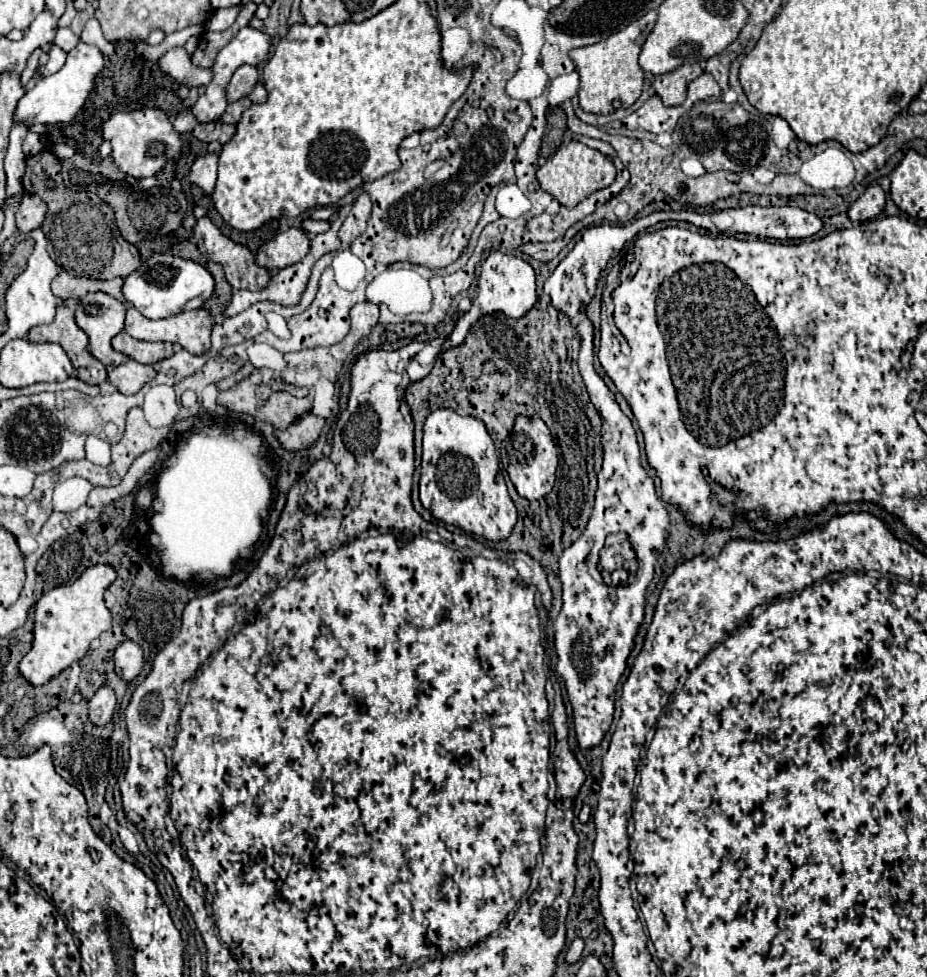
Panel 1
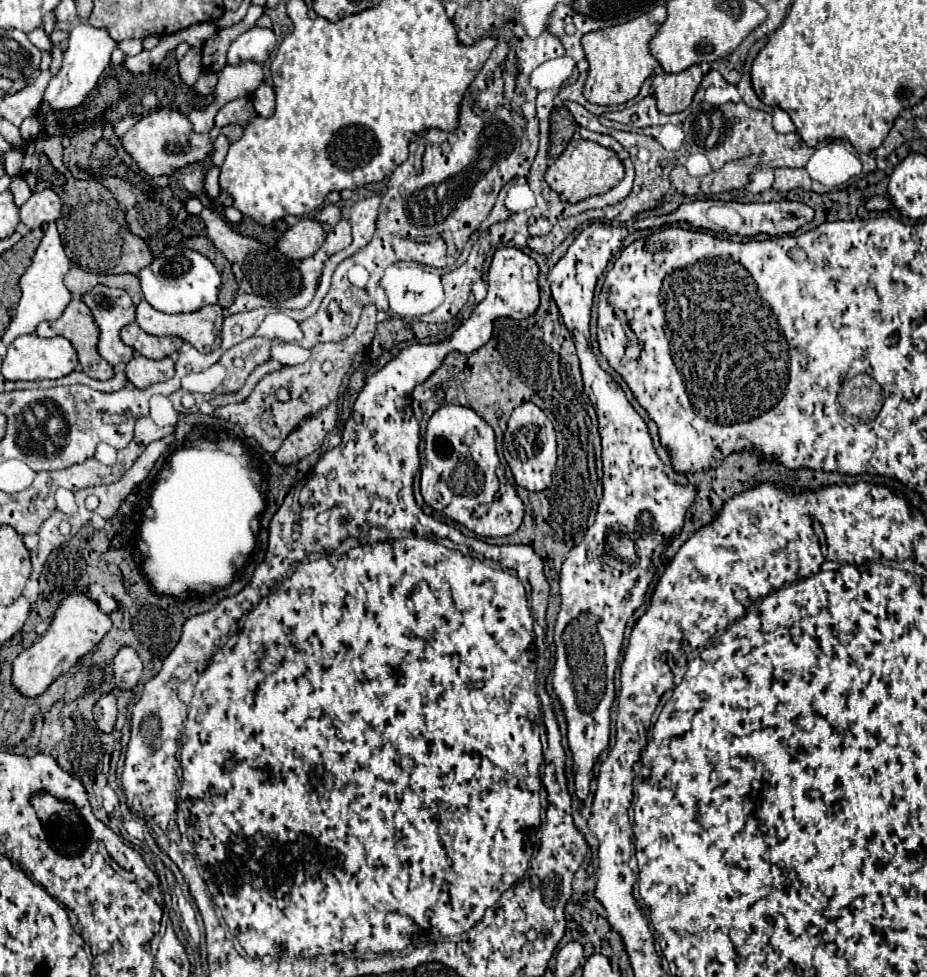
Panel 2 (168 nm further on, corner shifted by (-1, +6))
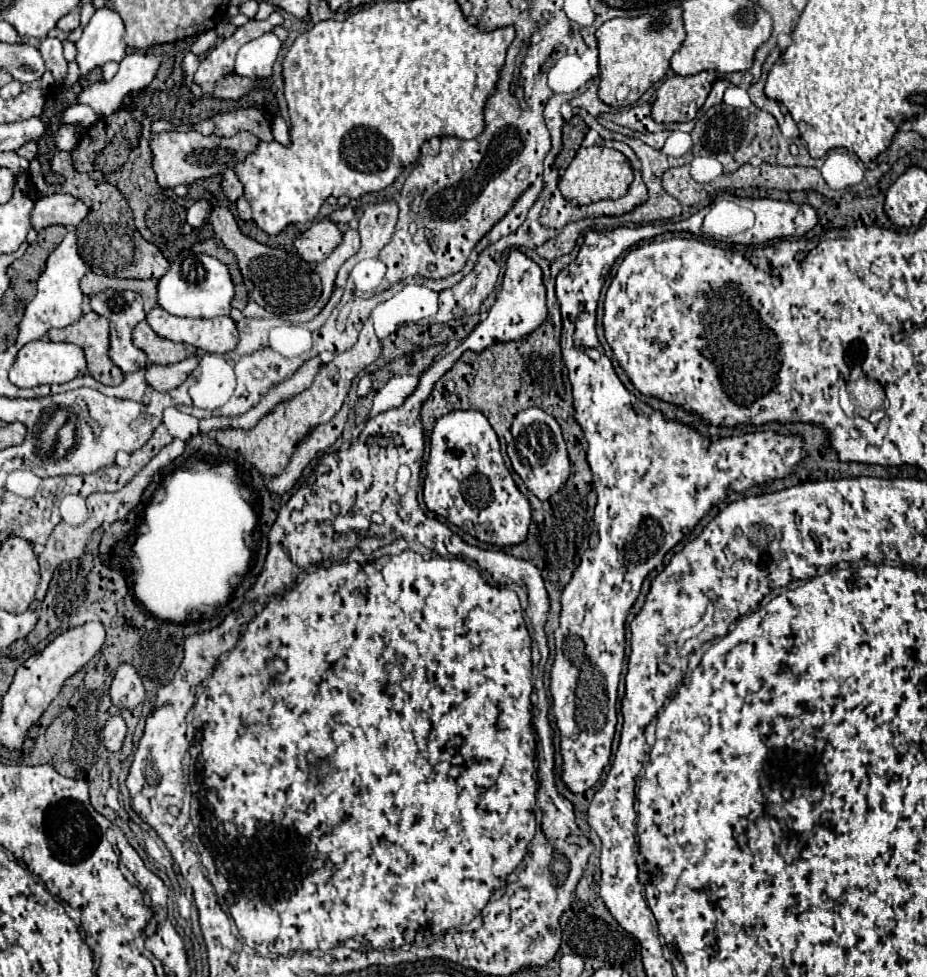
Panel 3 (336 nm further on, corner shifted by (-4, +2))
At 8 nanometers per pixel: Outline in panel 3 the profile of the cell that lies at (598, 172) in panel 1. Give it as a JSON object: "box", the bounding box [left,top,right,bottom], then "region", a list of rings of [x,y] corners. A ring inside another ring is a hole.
{"box":[559,146,633,206],"region":[[[591,146],[591,148],[579,148],[565,174],[559,178],[559,190],[567,200],[573,200],[583,206],[605,198],[615,200],[627,192],[631,182],[633,182],[633,170],[629,160],[621,152],[603,146]]]}

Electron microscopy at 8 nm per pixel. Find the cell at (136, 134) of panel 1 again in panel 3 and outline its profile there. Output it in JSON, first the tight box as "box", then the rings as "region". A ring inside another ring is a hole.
{"box":[149,128,259,188],"region":[[[193,128],[187,132],[159,132],[151,136],[149,148],[153,154],[153,172],[157,176],[159,186],[163,188],[175,188],[179,184],[193,184],[199,178],[221,174],[225,168],[233,168],[237,162],[247,156],[247,152],[255,150],[255,144],[259,140],[249,132],[237,132],[231,138],[219,138],[211,134],[209,138],[201,136],[201,132],[195,132]]]}

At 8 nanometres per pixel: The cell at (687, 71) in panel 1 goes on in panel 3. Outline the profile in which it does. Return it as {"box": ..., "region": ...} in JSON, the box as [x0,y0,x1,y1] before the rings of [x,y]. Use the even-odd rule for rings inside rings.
{"box":[651,72,711,122],"region":[[[705,72],[685,78],[671,76],[659,86],[651,116],[655,122],[687,122],[695,118],[709,90],[711,84],[707,82]]]}

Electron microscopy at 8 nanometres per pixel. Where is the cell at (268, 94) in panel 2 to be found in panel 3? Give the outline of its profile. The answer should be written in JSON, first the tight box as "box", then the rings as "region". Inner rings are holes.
{"box":[271,114,289,144],"region":[[[277,114],[277,116],[273,118],[273,122],[271,122],[271,132],[273,132],[273,138],[275,138],[277,142],[289,144],[289,128],[287,128],[287,124],[285,124],[285,120],[283,120],[281,114]]]}

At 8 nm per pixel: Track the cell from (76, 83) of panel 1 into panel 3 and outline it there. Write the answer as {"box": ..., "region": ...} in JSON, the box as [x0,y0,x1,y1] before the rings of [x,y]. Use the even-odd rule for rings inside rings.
{"box":[77,8,127,66],"region":[[[101,8],[93,14],[91,22],[83,30],[83,36],[77,46],[77,64],[79,64],[79,50],[81,62],[85,66],[103,66],[109,60],[123,60],[127,46],[123,42],[123,20],[117,12],[109,8]]]}

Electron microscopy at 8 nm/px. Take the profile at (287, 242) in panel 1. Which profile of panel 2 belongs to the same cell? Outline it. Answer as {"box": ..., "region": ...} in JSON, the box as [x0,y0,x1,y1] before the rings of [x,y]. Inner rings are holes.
{"box":[278,218,326,260],"region":[[[302,218],[296,226],[288,228],[278,240],[278,250],[294,260],[304,260],[318,252],[324,244],[326,230],[318,220]]]}

